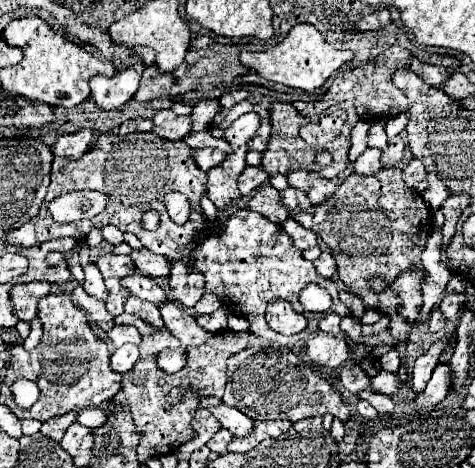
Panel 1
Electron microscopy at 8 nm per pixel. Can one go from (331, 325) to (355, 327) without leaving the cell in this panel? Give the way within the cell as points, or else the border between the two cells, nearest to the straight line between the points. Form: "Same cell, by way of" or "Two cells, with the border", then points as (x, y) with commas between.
Two cells, with the border (340, 317), (341, 330), (343, 330), (343, 332), (345, 332), (345, 334), (349, 336), (351, 343)

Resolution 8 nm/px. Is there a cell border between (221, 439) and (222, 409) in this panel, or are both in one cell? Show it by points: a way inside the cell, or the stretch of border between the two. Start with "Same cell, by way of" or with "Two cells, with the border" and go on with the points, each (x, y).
Two cells, with the border (222, 427), (229, 430), (229, 432), (231, 432), (233, 436)

